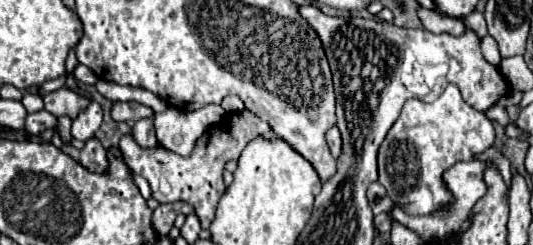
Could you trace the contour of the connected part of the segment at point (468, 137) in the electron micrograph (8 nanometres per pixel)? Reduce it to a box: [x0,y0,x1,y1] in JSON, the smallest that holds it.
[379,84,495,214]

